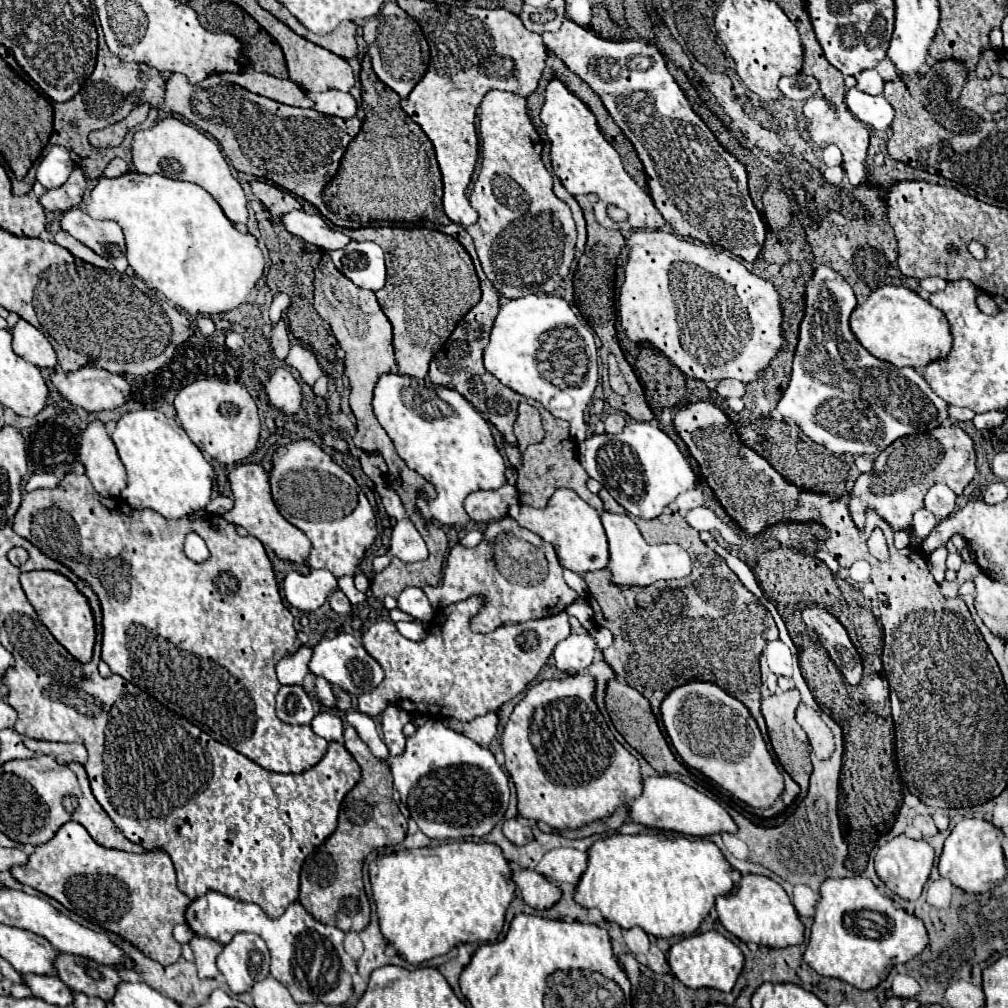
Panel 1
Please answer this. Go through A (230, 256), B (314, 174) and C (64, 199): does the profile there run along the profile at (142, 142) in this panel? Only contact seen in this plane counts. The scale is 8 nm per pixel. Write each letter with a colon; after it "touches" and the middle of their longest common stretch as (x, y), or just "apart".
A: touches (198, 185)
B: touches (217, 144)
C: apart

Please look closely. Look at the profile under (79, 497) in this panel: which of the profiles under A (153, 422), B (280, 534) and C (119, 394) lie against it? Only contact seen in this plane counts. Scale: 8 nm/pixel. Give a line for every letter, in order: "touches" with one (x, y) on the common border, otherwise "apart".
A: touches (150, 509)
B: touches (259, 540)
C: apart

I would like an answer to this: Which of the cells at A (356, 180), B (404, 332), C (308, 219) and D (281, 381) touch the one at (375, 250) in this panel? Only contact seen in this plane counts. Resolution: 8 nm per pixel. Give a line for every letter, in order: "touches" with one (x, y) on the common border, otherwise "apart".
A: apart
B: touches (383, 256)
C: touches (341, 247)
D: apart

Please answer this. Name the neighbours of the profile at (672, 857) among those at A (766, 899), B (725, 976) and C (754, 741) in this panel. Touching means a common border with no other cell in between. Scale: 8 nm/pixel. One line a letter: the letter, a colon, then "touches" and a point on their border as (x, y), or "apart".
A: touches (719, 895)
B: touches (690, 934)
C: apart

